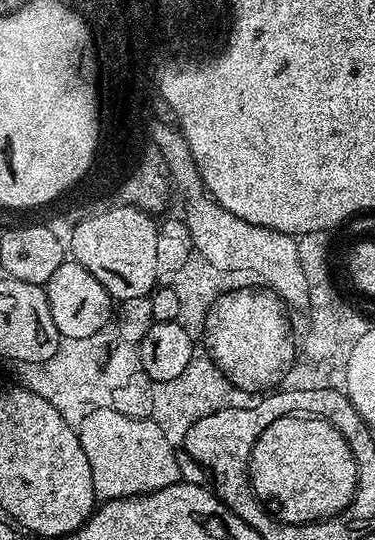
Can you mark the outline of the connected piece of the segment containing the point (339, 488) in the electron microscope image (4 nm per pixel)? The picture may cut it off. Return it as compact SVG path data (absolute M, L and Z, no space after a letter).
M314 416L279 418L279 422L271 422L271 426L267 426L267 430L263 430L263 434L259 434L259 442L255 442L255 446L251 450L249 487L252 488L253 495L261 503L261 507L277 520L288 524L316 524L319 520L328 520L351 504L354 494L357 493L357 467L355 466L355 458L351 454L351 446L347 446L347 438L343 438L343 434L339 434L339 430L335 430L335 426L331 426L328 420L317 420Z

